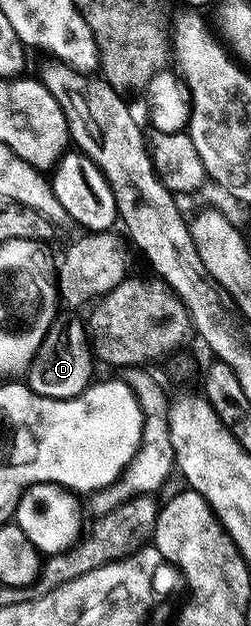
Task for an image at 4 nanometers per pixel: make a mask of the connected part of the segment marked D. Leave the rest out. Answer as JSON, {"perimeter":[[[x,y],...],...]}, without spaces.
{"perimeter":[[[81,319],[69,320],[66,324],[61,323],[54,323],[44,342],[39,346],[39,350],[34,354],[27,369],[27,383],[32,392],[43,398],[73,400],[83,389],[88,388],[94,379],[95,357],[86,321]]]}

